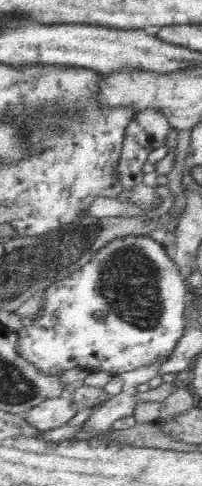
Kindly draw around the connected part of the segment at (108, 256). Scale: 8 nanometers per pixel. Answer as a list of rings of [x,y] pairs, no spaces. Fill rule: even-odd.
[[[127,235],[109,242],[101,250],[98,250],[91,258],[90,261],[82,266],[79,270],[70,274],[63,280],[55,281],[51,286],[48,286],[45,290],[45,299],[42,305],[42,309],[33,318],[32,325],[21,327],[18,330],[18,340],[16,342],[16,351],[18,354],[25,358],[28,362],[31,362],[40,372],[44,374],[64,374],[65,371],[73,368],[81,367],[81,369],[89,372],[109,372],[111,376],[117,376],[123,374],[123,372],[131,372],[135,368],[141,368],[141,366],[149,366],[153,362],[167,361],[169,356],[175,352],[176,344],[179,339],[184,335],[184,299],[186,296],[186,286],[183,277],[180,273],[180,268],[173,262],[173,259],[167,254],[165,247],[159,241],[149,237],[149,235]],[[109,311],[110,316],[104,320],[97,321],[95,314],[97,312]]]

